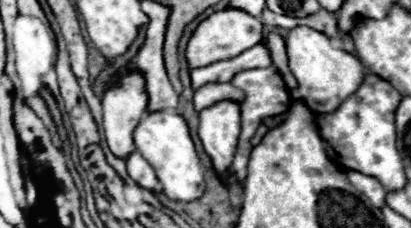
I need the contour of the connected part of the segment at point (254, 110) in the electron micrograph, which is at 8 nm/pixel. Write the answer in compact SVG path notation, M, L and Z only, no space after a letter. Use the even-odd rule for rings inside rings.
M270 65L266 69L256 69L256 71L242 71L240 75L236 75L236 79L232 79L232 85L244 93L244 99L242 99L242 133L238 139L238 149L236 149L234 161L230 165L230 175L238 183L242 183L246 179L246 165L248 165L248 157L250 157L250 139L254 137L262 119L286 113L292 99L290 99L290 91L288 91L286 83L282 81L282 77L274 65Z

